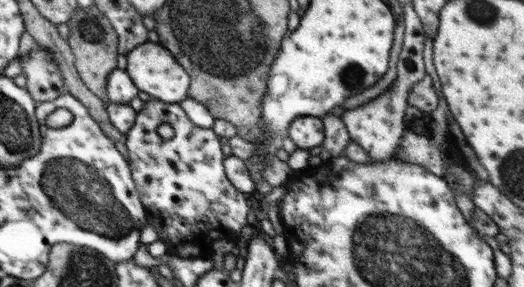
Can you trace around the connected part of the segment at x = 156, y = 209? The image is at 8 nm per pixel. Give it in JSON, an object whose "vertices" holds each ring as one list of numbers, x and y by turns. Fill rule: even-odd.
{"vertices":[[155,99,146,102,143,109,136,113,134,125,125,136,131,176,146,210,147,221,156,229,159,239,166,242,172,255,184,259,206,259,212,257,212,244,216,240,237,242,242,227,251,222,251,197,238,191,227,178,221,136,216,135,212,128,194,125,180,105],[162,123,168,123,174,128,172,138,166,140,158,134,156,130]]}

